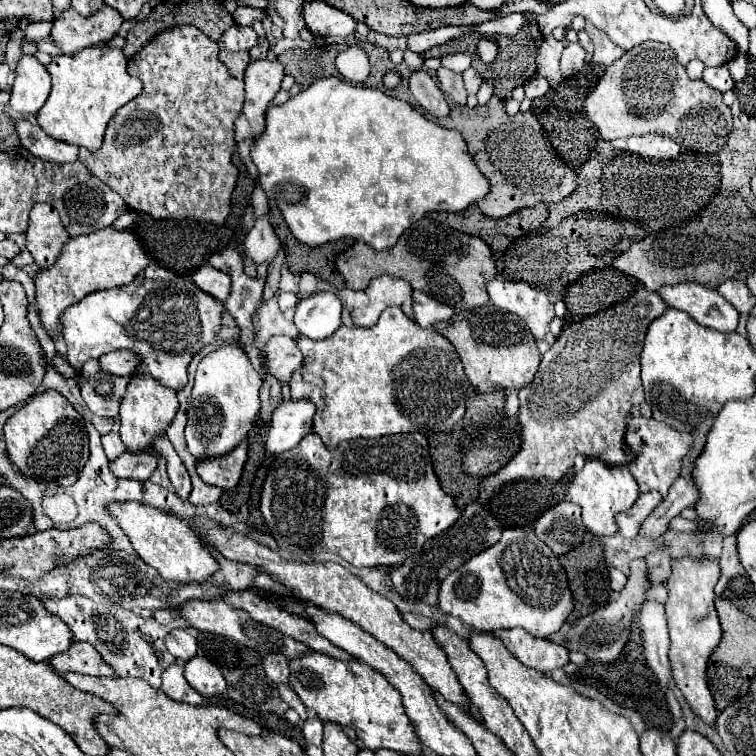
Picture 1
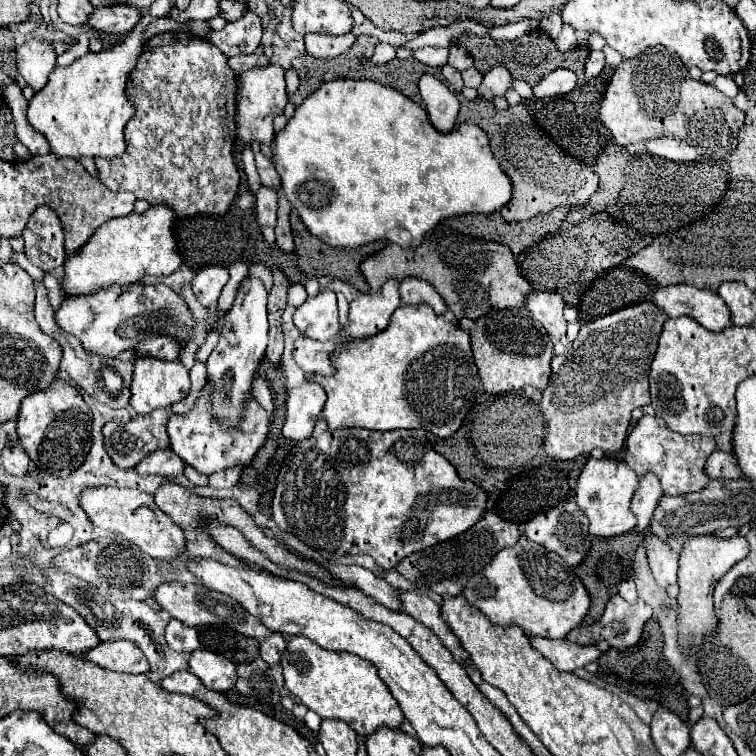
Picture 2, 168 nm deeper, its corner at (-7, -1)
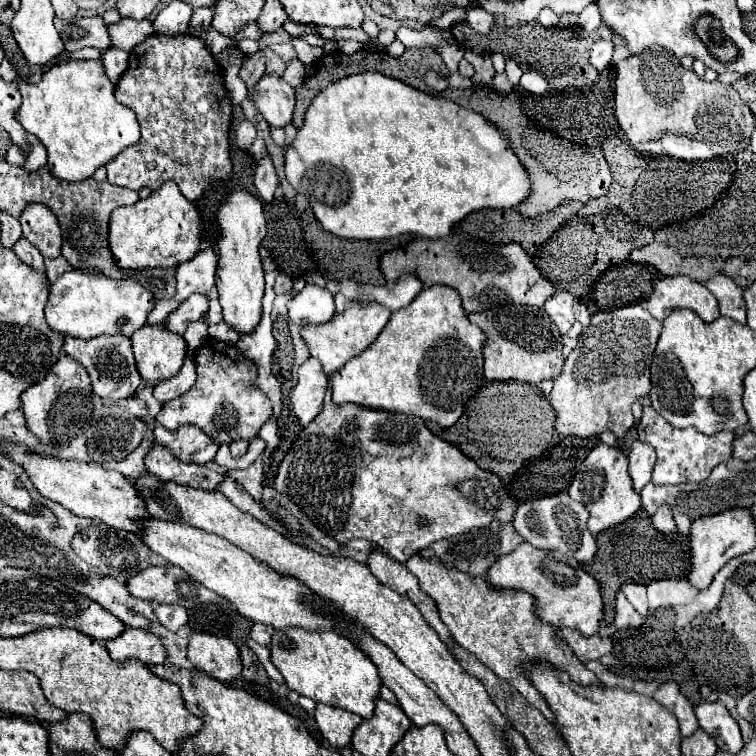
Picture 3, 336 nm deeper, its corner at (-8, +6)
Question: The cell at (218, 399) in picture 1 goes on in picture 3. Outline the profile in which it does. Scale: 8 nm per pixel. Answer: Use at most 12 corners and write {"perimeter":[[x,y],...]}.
{"perimeter":[[234,188],[216,212],[216,288],[224,322],[260,322],[262,202]]}

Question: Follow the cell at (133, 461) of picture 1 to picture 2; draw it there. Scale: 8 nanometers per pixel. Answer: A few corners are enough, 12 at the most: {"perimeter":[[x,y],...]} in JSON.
{"perimeter":[[153,451],[135,467],[139,475],[171,477],[185,463],[173,451]]}

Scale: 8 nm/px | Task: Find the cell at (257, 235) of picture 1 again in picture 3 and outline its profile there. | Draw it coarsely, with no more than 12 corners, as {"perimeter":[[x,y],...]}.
{"perimeter":[[268,152],[258,160],[254,186],[266,204],[272,204],[278,186]]}

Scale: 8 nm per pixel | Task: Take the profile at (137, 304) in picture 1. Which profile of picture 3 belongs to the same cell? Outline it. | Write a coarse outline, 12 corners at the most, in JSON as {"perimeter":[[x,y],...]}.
{"perimeter":[[80,270],[50,284],[46,322],[76,338],[132,336],[154,308],[134,280]]}

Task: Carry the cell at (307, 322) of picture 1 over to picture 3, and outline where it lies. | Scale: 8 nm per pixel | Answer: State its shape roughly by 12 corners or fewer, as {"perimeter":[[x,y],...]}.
{"perimeter":[[306,284],[290,302],[294,324],[324,324],[334,316],[334,296]]}

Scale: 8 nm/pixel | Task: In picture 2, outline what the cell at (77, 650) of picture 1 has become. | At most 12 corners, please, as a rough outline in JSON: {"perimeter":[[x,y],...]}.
{"perimeter":[[107,641],[81,657],[103,669],[139,675],[147,659],[131,641]]}

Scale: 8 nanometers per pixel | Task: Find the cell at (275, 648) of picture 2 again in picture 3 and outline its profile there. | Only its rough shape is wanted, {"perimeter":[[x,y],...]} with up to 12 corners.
{"perimeter":[[252,624],[250,638],[262,646],[270,644],[274,628]]}

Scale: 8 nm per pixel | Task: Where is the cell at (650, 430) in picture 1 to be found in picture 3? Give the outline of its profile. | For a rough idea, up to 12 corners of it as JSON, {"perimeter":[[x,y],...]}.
{"perimeter":[[652,406],[638,440],[660,486],[704,482],[732,458],[734,432],[678,430]]}

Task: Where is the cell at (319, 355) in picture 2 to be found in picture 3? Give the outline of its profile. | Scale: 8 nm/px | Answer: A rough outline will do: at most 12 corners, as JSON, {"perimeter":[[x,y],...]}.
{"perimeter":[[350,302],[324,324],[304,326],[326,374],[366,350],[390,318]]}

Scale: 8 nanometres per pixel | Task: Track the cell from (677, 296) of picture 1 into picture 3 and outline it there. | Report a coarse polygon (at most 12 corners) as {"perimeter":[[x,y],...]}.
{"perimeter":[[688,276],[658,280],[646,308],[664,320],[690,308],[704,322],[720,316],[712,292]]}

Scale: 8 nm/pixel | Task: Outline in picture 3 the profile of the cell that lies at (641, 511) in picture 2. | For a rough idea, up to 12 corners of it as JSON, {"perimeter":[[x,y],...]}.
{"perimeter":[[634,440],[630,476],[636,492],[652,478],[656,452]]}

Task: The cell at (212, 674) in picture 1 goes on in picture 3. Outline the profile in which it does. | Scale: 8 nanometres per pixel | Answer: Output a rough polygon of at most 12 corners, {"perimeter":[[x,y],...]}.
{"perimeter":[[192,632],[188,660],[208,676],[240,676],[230,638]]}

